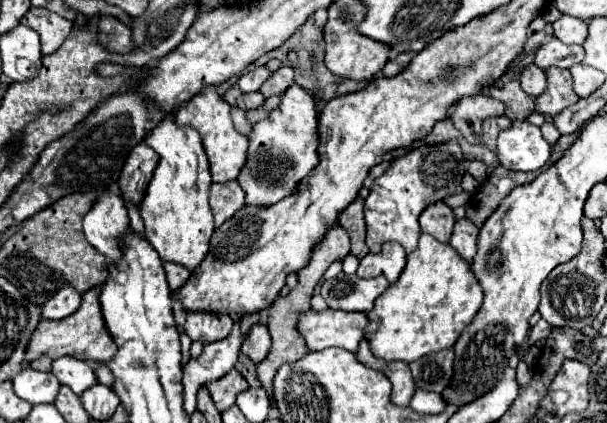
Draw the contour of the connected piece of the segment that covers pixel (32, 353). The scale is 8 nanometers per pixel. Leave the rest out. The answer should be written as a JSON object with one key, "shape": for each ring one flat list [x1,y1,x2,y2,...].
{"shape":[[90,289,88,293,84,293,78,313,74,313,74,317,66,317,66,321,42,319,38,323,38,329,34,331,34,337,30,337,30,345,26,345,26,363,32,363,34,359,38,359,42,355,46,355,50,359,70,355,70,357,78,357,78,359,90,361,90,363,110,361,116,353,116,347,104,327,98,295,100,295,100,289]]}

